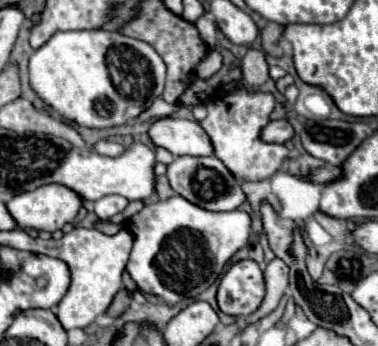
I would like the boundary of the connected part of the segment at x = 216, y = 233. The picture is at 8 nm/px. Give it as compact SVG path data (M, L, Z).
M177 194L167 200L145 204L145 208L127 222L115 224L97 220L93 226L107 236L119 230L127 230L133 236L127 272L141 292L159 296L167 306L175 306L207 290L223 272L225 262L247 244L251 234L251 218L247 212L209 212Z

